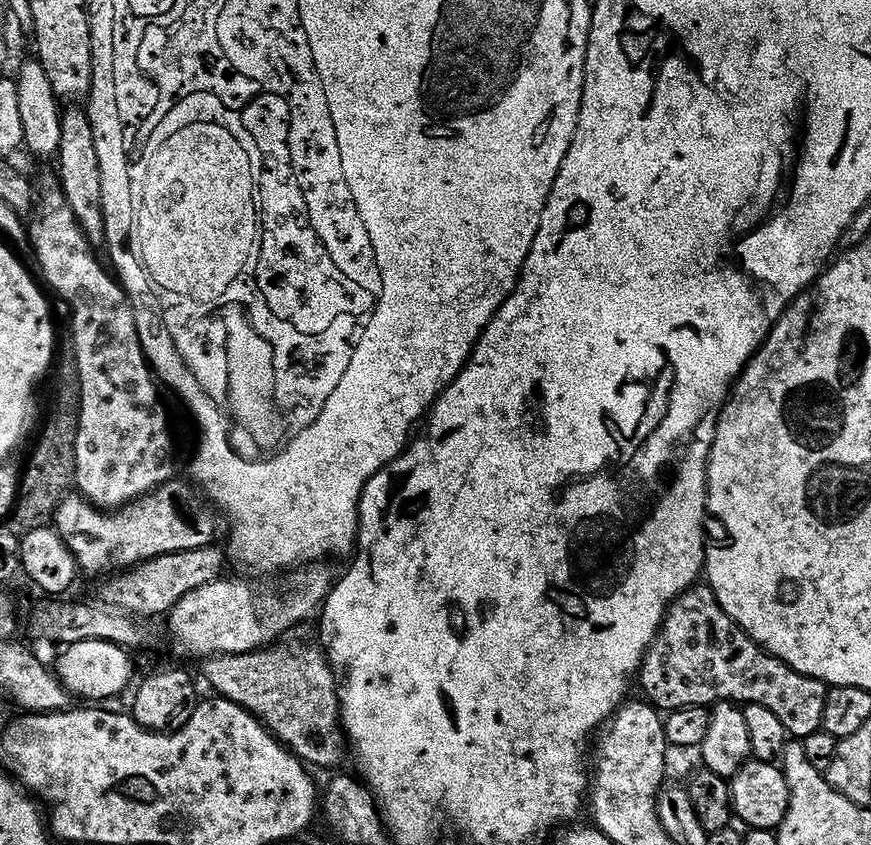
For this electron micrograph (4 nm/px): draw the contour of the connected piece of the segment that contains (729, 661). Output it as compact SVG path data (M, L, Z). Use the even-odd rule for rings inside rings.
M718 598L712 601L712 608L717 608L716 616L720 616L724 624L720 624L720 620L716 620L716 624L704 624L704 620L672 624L672 617L666 615L655 638L648 636L652 642L644 656L642 677L647 692L652 694L651 701L661 711L669 712L721 702L749 704L765 700L767 707L775 710L784 723L789 737L807 738L821 731L829 685L796 672L765 651L746 630L746 633L737 630ZM668 628L688 628L688 636L676 640L676 636L668 636ZM692 632L700 632L700 636L692 636Z

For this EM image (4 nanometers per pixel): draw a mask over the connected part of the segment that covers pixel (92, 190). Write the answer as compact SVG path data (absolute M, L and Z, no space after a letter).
M83 107L72 108L62 116L62 142L58 153L58 179L68 199L70 210L89 237L99 237L104 230L103 192L99 177L98 154L95 152L94 134L88 113Z

